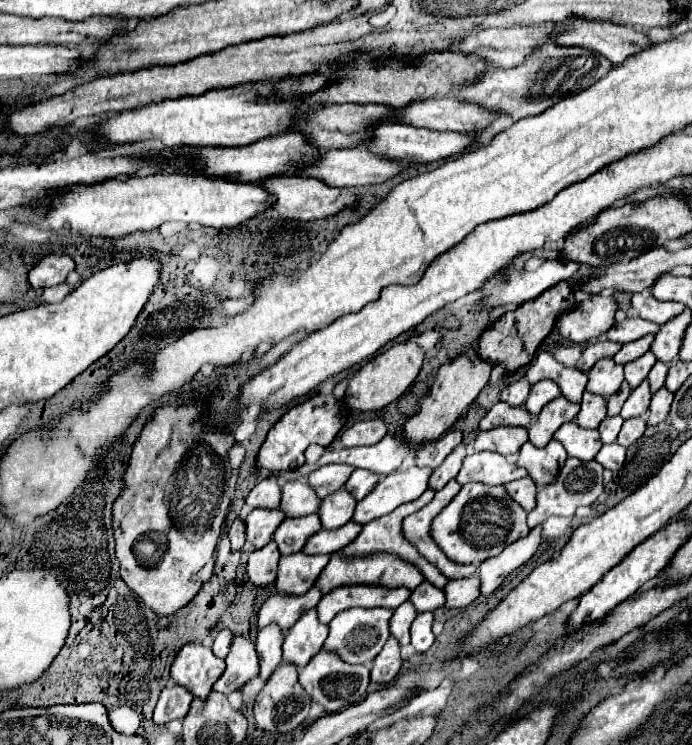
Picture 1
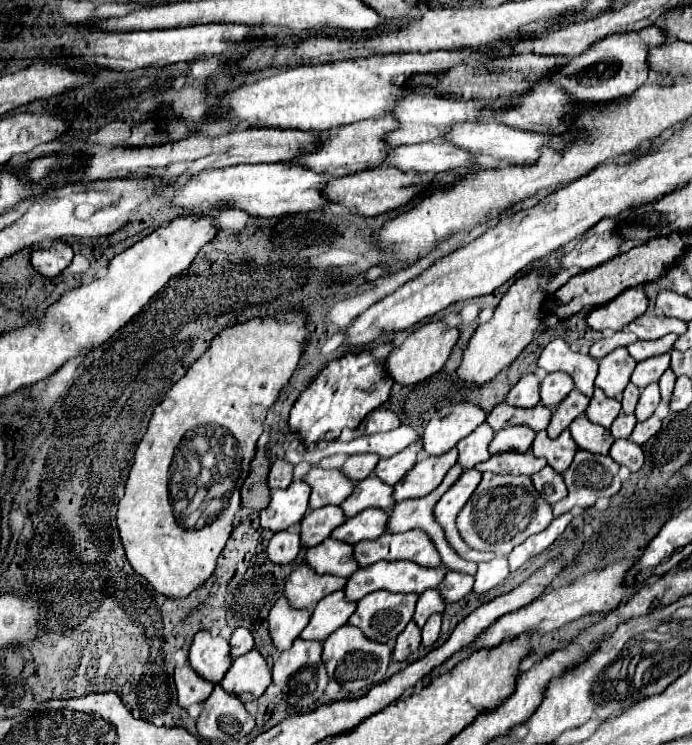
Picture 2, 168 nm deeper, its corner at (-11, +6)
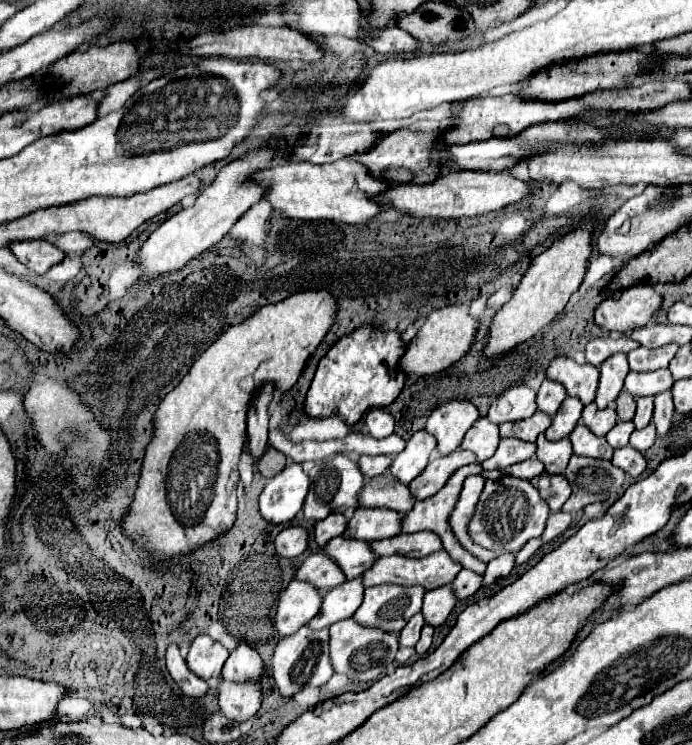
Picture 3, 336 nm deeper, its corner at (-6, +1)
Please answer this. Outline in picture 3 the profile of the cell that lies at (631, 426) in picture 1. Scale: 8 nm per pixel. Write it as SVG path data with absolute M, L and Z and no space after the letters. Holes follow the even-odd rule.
M650 423L646 429L636 429L632 435L630 435L630 445L634 447L634 449L638 449L638 451L646 451L648 447L652 447L652 443L654 443L654 439L656 439L656 427L654 427L654 423Z

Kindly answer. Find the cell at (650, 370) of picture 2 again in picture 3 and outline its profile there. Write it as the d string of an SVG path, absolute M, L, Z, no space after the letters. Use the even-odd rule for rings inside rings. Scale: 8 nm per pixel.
M658 369L658 371L652 371L652 373L634 373L630 371L626 381L624 381L624 387L628 393L632 393L636 399L642 397L644 393L662 393L662 391L668 391L672 387L674 379L670 375L670 369Z

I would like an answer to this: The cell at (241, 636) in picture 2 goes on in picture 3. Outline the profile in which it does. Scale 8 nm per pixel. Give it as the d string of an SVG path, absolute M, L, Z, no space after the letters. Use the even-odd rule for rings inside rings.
M242 643L236 651L230 653L230 657L222 669L222 677L226 681L234 681L234 683L242 683L242 681L260 683L262 673L264 673L264 665L262 665L260 655L256 653L254 647L246 645L246 643Z

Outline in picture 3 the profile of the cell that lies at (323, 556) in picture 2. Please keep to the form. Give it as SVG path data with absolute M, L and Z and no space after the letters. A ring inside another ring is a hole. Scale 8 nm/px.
M346 537L332 539L322 551L340 565L346 579L354 579L354 577L362 575L378 559L370 551L370 543L362 543L358 539L346 539Z

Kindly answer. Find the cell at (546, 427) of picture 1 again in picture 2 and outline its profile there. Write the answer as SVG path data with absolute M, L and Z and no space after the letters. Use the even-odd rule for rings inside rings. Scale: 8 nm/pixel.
M573 390L573 392L553 410L553 418L551 418L549 426L547 426L547 434L549 434L551 438L557 438L565 428L569 428L569 424L571 424L577 416L585 414L587 406L589 406L589 398L583 396L583 394L579 394L579 390Z

